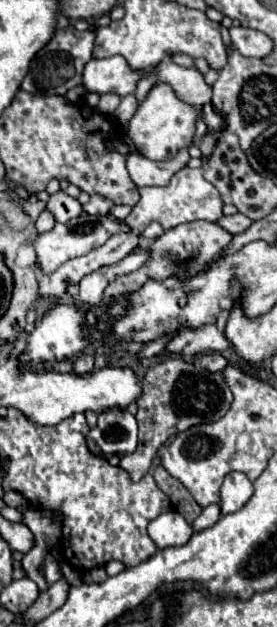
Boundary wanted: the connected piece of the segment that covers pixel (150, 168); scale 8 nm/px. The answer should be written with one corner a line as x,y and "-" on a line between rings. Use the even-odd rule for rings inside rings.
182,148
176,158
168,160
148,160
140,154
128,154
126,156
126,168
130,172
130,178
136,186
166,186
170,178
188,164
188,148

